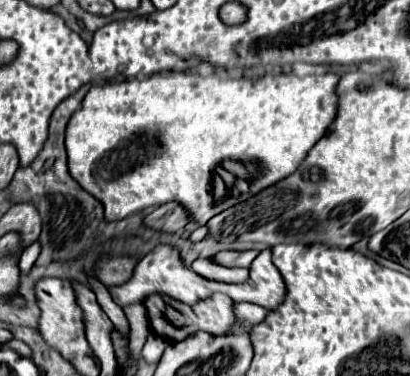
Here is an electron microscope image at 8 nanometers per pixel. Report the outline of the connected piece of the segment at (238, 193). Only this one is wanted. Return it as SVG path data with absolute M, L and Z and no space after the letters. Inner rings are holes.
M169 71L169 73L157 73L145 79L125 79L121 83L101 83L101 85L93 85L87 93L87 97L83 99L83 105L79 111L73 113L73 119L69 121L67 127L67 137L65 137L65 145L67 145L67 155L69 155L69 171L73 175L73 179L77 179L81 183L81 187L85 187L85 191L89 191L91 195L97 195L97 199L101 199L101 203L105 205L105 219L107 221L117 221L117 219L125 219L127 215L133 215L135 211L143 211L155 203L167 203L167 201L181 201L185 203L185 207L189 207L189 213L193 215L193 221L205 225L211 217L215 217L217 213L249 199L251 195L257 195L259 191L267 189L269 185L275 185L277 181L285 179L289 173L295 173L297 167L303 163L303 159L307 157L307 151L327 133L329 125L335 121L337 117L337 83L339 83L339 75L337 73L323 73L323 75L307 75L307 77L297 77L291 71L283 71L279 75L271 75L265 73L261 75L257 81L251 77L239 77L239 79L231 79L231 77L219 77L217 71L211 75L199 75L199 73L185 73L185 71ZM223 161L223 169L229 171L227 167L239 167L239 179L231 177L229 173L223 175L223 193L215 193L213 189L213 175L217 165Z

